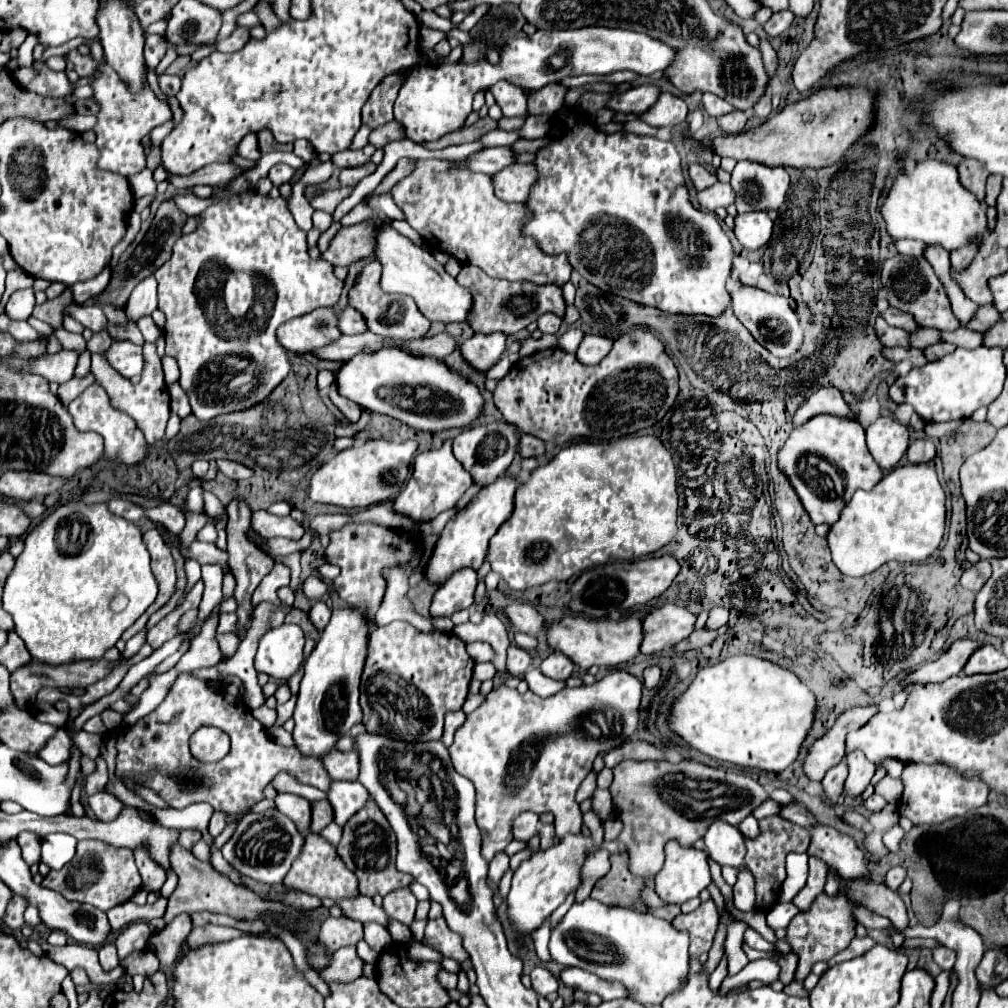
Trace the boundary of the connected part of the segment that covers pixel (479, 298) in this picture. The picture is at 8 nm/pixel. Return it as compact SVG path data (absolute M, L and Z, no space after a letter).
M463 266L463 270L457 276L457 282L463 288L467 288L473 296L473 306L471 306L467 324L475 332L515 334L515 332L523 330L527 324L535 322L545 312L553 312L557 316L565 314L565 302L563 302L559 286L535 286L533 282L495 280L495 278L483 274L483 270L479 270L477 266Z

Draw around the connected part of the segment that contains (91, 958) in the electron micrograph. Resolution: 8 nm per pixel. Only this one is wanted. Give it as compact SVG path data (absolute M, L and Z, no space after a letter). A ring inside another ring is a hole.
M43 942L43 952L57 964L63 964L67 970L83 968L89 974L91 982L97 986L117 982L125 975L125 970L121 966L115 968L113 972L103 972L99 958L97 958L97 950L93 946L83 948L77 942L65 944L65 946L51 946L51 944Z

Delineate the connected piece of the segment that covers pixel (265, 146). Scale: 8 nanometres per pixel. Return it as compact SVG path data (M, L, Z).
M261 130L257 132L257 140L259 140L259 152L261 154L267 154L267 152L273 152L273 150L293 150L293 144L279 144L275 142L275 138L271 136L269 130Z

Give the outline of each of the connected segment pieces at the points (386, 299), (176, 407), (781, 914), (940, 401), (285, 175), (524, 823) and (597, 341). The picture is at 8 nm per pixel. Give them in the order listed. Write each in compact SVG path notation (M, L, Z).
M379 260L367 262L361 272L357 274L357 282L349 290L349 306L353 306L357 312L361 312L367 320L367 328L379 336L387 338L419 338L425 336L429 330L429 320L419 314L415 300L407 298L403 294L385 294L379 288L379 276L381 276L381 266Z
M173 382L169 386L169 396L171 396L171 410L175 414L179 414L181 418L189 416L191 414L191 406L189 406L189 398L187 398L187 392L181 388L179 382Z
M789 902L789 904L777 904L775 908L771 908L771 912L767 912L767 926L777 930L777 928L787 928L791 918L797 914L799 910Z
M957 348L941 360L927 362L921 368L913 368L907 376L897 378L889 388L889 398L895 404L911 404L925 422L955 422L973 416L981 406L989 406L1001 394L1005 372L1001 348Z
M277 164L277 166L273 166L273 168L269 170L269 178L271 178L271 182L273 182L275 186L281 186L281 184L285 184L285 182L291 180L293 172L295 172L295 170L293 170L291 166L287 166L287 164Z
M523 812L515 822L513 822L513 836L515 840L527 842L537 834L537 824L539 824L539 816L533 812Z
M585 334L585 338L579 344L577 358L583 364L597 364L599 360L603 360L607 356L611 346L613 346L611 338L597 336L597 334Z

